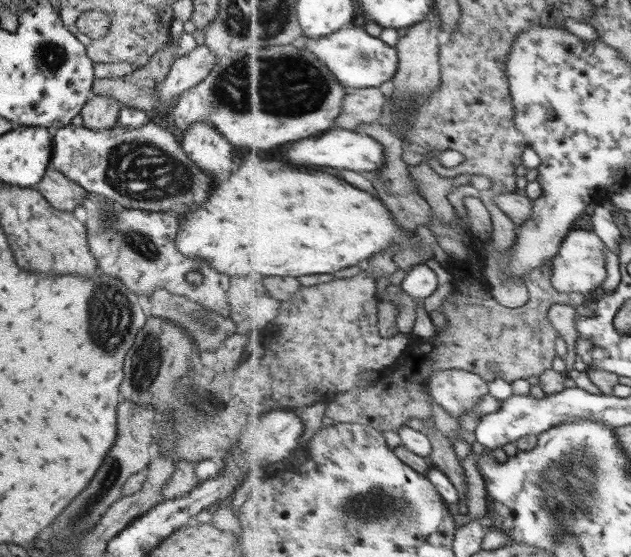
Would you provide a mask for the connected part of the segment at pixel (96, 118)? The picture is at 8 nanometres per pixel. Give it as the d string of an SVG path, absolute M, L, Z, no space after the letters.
M91 94L80 114L83 127L95 131L104 131L117 126L121 107L122 104L115 98Z

